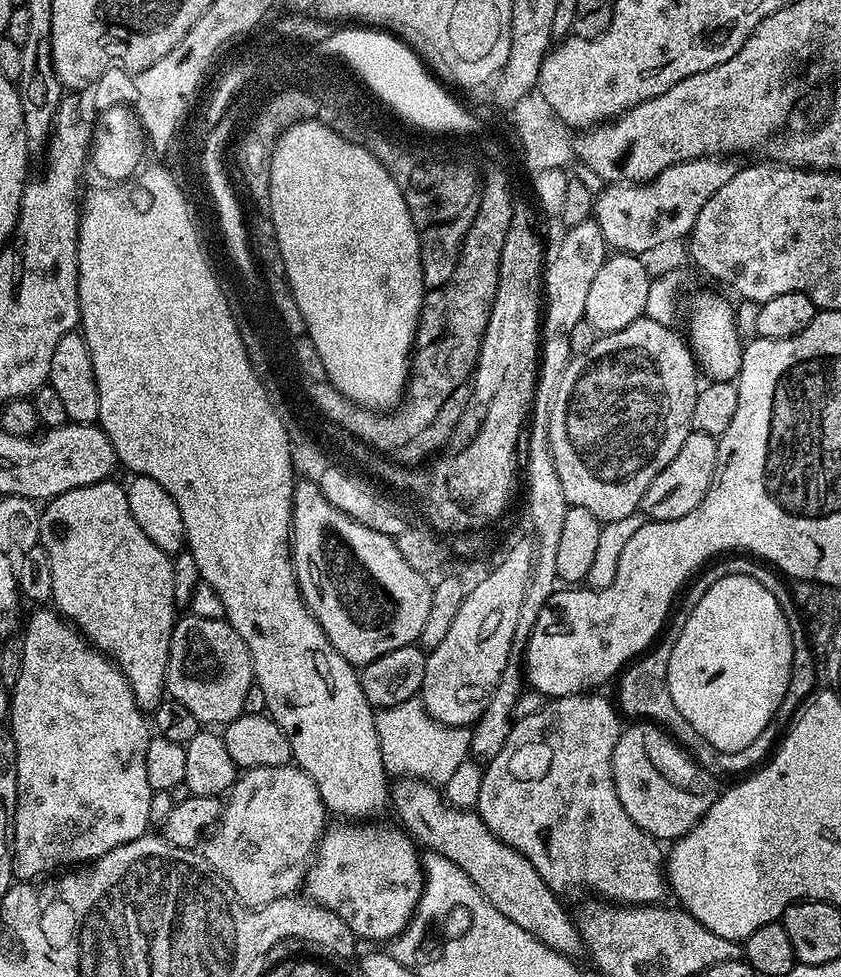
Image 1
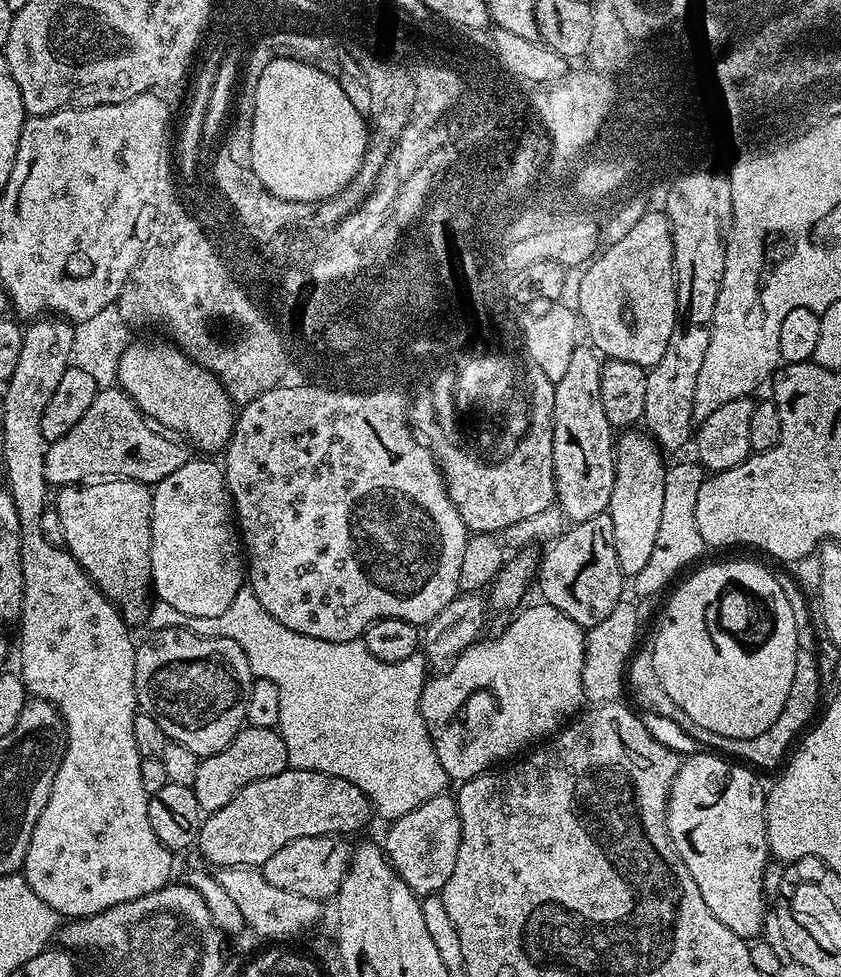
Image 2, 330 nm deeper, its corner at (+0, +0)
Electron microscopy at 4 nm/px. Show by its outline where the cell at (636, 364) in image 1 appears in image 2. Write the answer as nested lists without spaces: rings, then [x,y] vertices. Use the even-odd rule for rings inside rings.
[[[628,430],[624,436],[615,441],[616,446],[616,473],[614,474],[614,490],[610,490],[610,502],[608,503],[608,517],[614,522],[614,550],[618,550],[618,562],[625,577],[633,578],[646,566],[650,554],[654,552],[655,539],[658,528],[661,525],[663,508],[663,482],[666,469],[661,449],[651,436],[640,430]]]

